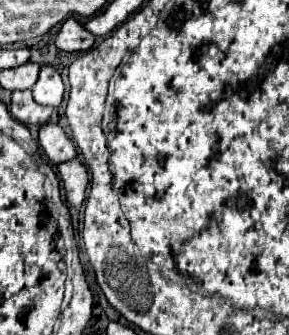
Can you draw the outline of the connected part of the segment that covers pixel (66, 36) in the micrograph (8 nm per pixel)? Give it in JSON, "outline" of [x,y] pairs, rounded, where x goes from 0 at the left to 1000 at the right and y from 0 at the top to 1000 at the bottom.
{"outline":[[[253,51],[218,69],[218,81],[204,87],[190,110],[197,146],[232,152],[232,158],[287,158],[315,146],[322,128],[329,128],[329,110],[308,93],[294,93],[294,81],[273,75]]]}

